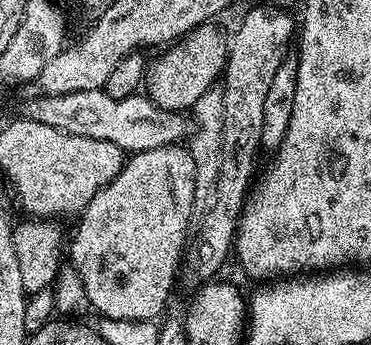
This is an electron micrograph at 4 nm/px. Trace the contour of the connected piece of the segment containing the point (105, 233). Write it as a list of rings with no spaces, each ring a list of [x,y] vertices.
[[[173,145],[162,148],[154,148],[149,151],[137,151],[125,162],[124,167],[114,177],[110,185],[106,185],[84,206],[78,216],[80,224],[76,232],[70,235],[70,263],[76,268],[78,277],[82,279],[82,285],[86,289],[89,308],[97,311],[97,316],[117,319],[118,321],[149,322],[154,321],[164,311],[168,298],[172,295],[172,286],[176,283],[176,270],[180,267],[180,258],[184,255],[184,242],[188,239],[188,226],[192,223],[192,207],[197,206],[196,178],[194,177],[194,157],[191,150],[184,145]]]

